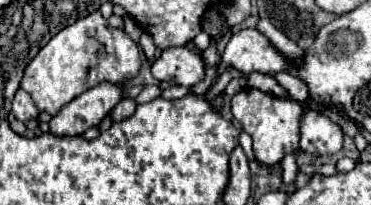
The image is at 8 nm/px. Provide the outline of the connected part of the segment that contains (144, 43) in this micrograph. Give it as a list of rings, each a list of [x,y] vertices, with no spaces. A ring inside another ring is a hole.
[[[144,32],[144,34],[140,36],[138,44],[140,44],[140,48],[144,50],[144,54],[146,54],[146,58],[148,58],[149,65],[152,65],[154,62],[154,50],[156,50],[156,46],[154,46],[154,42],[152,42],[152,36]]]

